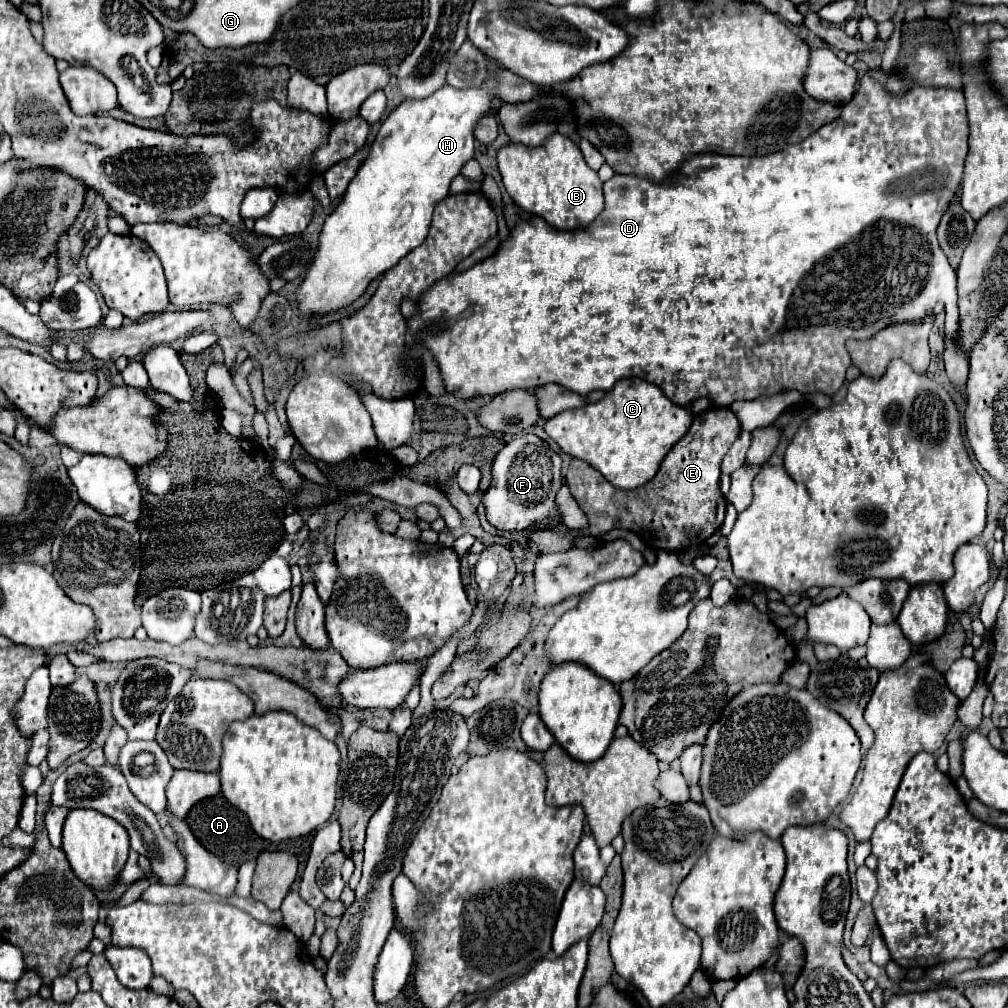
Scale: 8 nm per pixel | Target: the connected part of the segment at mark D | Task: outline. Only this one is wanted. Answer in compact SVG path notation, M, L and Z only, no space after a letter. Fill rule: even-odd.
M863 76L859 80L859 86L857 86L857 92L853 96L851 102L843 104L841 106L841 114L837 120L821 126L817 132L813 132L809 138L805 138L803 142L799 144L791 144L787 146L785 150L781 152L775 152L775 154L767 154L767 156L759 156L759 158L749 158L749 156L721 156L721 154L699 154L699 156L693 156L689 160L683 162L683 168L681 172L671 180L663 182L663 184L653 184L645 178L639 178L639 176L623 176L623 174L615 174L613 178L607 180L603 184L603 194L605 199L605 206L601 216L597 216L597 220L593 224L589 224L589 228L583 228L583 230L577 230L577 232L561 232L561 230L553 230L551 226L547 226L545 220L541 218L531 218L529 222L519 222L511 236L503 242L501 250L475 264L473 268L465 270L463 274L457 274L457 276L451 276L451 278L443 278L439 280L435 286L431 286L423 296L421 300L417 302L419 306L419 316L409 320L409 336L407 336L407 344L421 356L423 354L423 348L427 346L437 364L439 364L439 370L441 370L441 376L443 376L443 382L445 382L445 388L449 394L453 396L459 396L459 398L473 398L477 394L487 394L487 396L495 396L495 394L501 394L505 390L531 390L535 386L541 386L541 384L549 384L549 382L555 382L559 386L565 386L567 390L575 392L575 394L589 394L591 390L611 390L615 382L623 380L623 378L629 378L629 376L637 376L637 378L643 378L651 384L657 384L659 388L663 388L665 396L669 396L669 400L673 400L675 404L679 406L689 406L695 398L709 398L711 402L719 404L719 406L729 406L737 400L755 400L755 398L761 398L761 396L773 396L773 394L779 394L781 390L799 390L799 392L823 392L827 396L833 396L843 380L845 380L845 370L849 368L849 354L845 350L845 342L855 338L855 340L867 340L869 336L875 336L879 330L887 328L889 324L903 324L903 322L921 322L925 320L927 316L933 314L933 306L937 302L942 302L945 305L945 370L947 370L947 376L953 384L957 384L963 392L963 386L967 382L967 372L969 372L969 358L967 354L957 348L959 344L955 342L955 336L957 336L957 328L959 328L959 310L957 310L957 276L955 276L955 270L949 266L947 262L947 256L943 254L943 250L939 248L937 244L937 226L941 222L941 216L945 214L959 182L961 182L961 174L963 174L963 164L965 164L965 156L967 156L967 136L969 136L969 128L967 128L967 116L965 116L965 100L963 100L963 92L953 92L949 88L911 88L909 92L901 94L901 96L895 96L891 94L881 82L877 82L875 78L871 76Z

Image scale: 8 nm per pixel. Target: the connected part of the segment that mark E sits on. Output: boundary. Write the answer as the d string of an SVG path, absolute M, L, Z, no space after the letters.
M709 408L693 418L693 424L689 432L669 450L669 454L663 458L659 472L653 480L647 484L635 488L635 490L621 490L615 488L611 482L603 478L601 472L597 472L593 466L589 466L585 460L571 458L571 466L565 476L565 484L569 486L573 498L577 500L579 508L587 516L587 528L579 530L583 536L601 536L613 528L625 528L635 534L641 534L641 540L651 546L653 550L665 548L667 552L683 552L685 548L699 548L705 546L707 540L721 528L725 518L725 496L719 490L719 478L721 478L721 462L723 456L729 452L731 444L741 432L741 424L737 416L729 408Z

